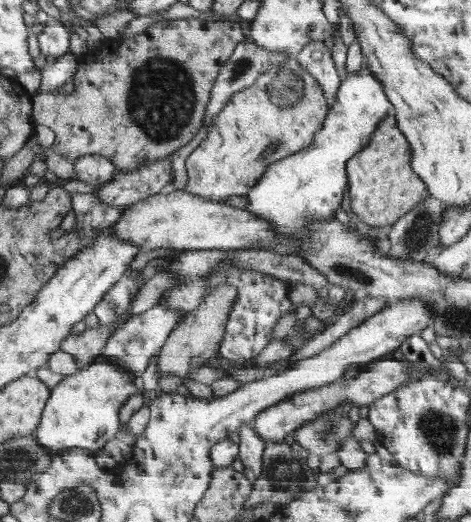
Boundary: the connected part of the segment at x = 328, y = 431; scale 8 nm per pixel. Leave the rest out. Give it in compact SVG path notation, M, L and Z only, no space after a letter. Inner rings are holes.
M341 408L321 416L312 424L301 426L294 433L294 442L310 454L318 457L338 453L342 443L351 437L355 425L349 419L349 411L345 416Z

